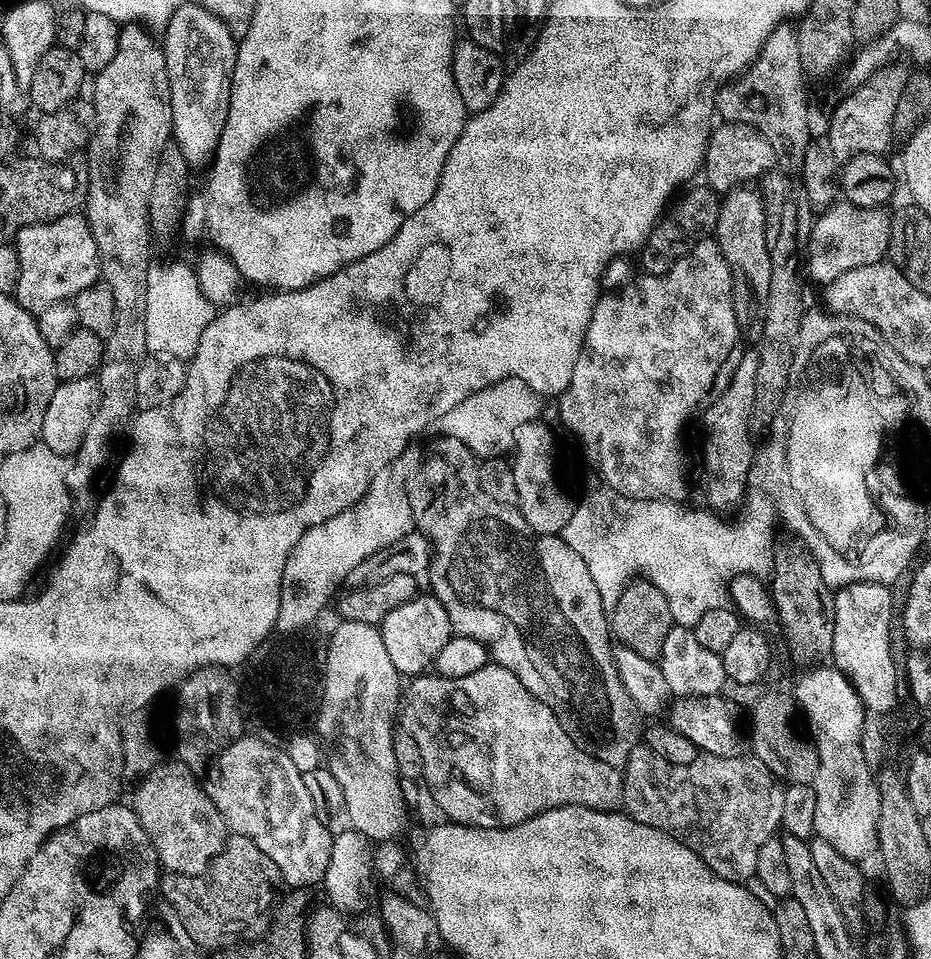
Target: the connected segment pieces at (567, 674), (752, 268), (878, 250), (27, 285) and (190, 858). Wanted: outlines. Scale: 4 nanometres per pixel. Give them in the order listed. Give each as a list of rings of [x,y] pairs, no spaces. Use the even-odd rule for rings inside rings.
[[[469,449],[464,451],[464,458],[460,458],[460,464],[462,464],[462,478],[456,478],[456,490],[444,490],[444,506],[442,506],[440,522],[436,524],[436,539],[431,541],[434,553],[431,567],[426,573],[427,579],[432,579],[431,595],[435,596],[438,602],[442,602],[452,623],[453,633],[457,636],[469,636],[489,645],[491,659],[513,672],[522,682],[522,686],[526,686],[526,690],[534,694],[534,698],[538,698],[554,710],[554,714],[562,722],[572,741],[581,750],[589,752],[594,758],[610,766],[623,769],[630,758],[630,750],[634,750],[636,745],[641,743],[642,716],[630,694],[626,692],[611,655],[606,654],[606,648],[604,652],[604,643],[610,640],[610,616],[602,604],[598,586],[594,586],[594,578],[590,578],[590,570],[586,570],[586,562],[582,562],[582,558],[578,558],[578,554],[574,554],[574,550],[570,550],[570,546],[560,536],[537,536],[522,518],[519,508],[511,504],[494,502],[494,498],[490,498],[482,490],[482,482],[478,478],[480,469],[478,457]]]
[[[752,186],[732,188],[723,193],[720,213],[714,229],[714,238],[730,266],[732,275],[732,301],[738,326],[752,342],[759,341],[766,322],[767,299],[770,295],[771,250],[766,234],[764,197]]]
[[[833,202],[815,217],[806,249],[806,272],[821,286],[827,286],[846,270],[870,266],[888,254],[892,217],[884,208],[863,208],[847,202]]]
[[[83,215],[60,216],[57,220],[48,220],[44,224],[31,224],[25,228],[17,228],[14,247],[17,254],[17,282],[14,298],[22,306],[22,310],[27,312],[38,314],[46,310],[46,306],[54,306],[54,302],[71,301],[79,292],[101,279],[98,246]]]
[[[179,762],[171,763],[156,765],[136,786],[139,787],[130,799],[130,806],[158,854],[161,869],[197,876],[205,872],[212,859],[224,849],[230,829],[223,811],[214,806],[202,784],[192,777],[193,769]]]

